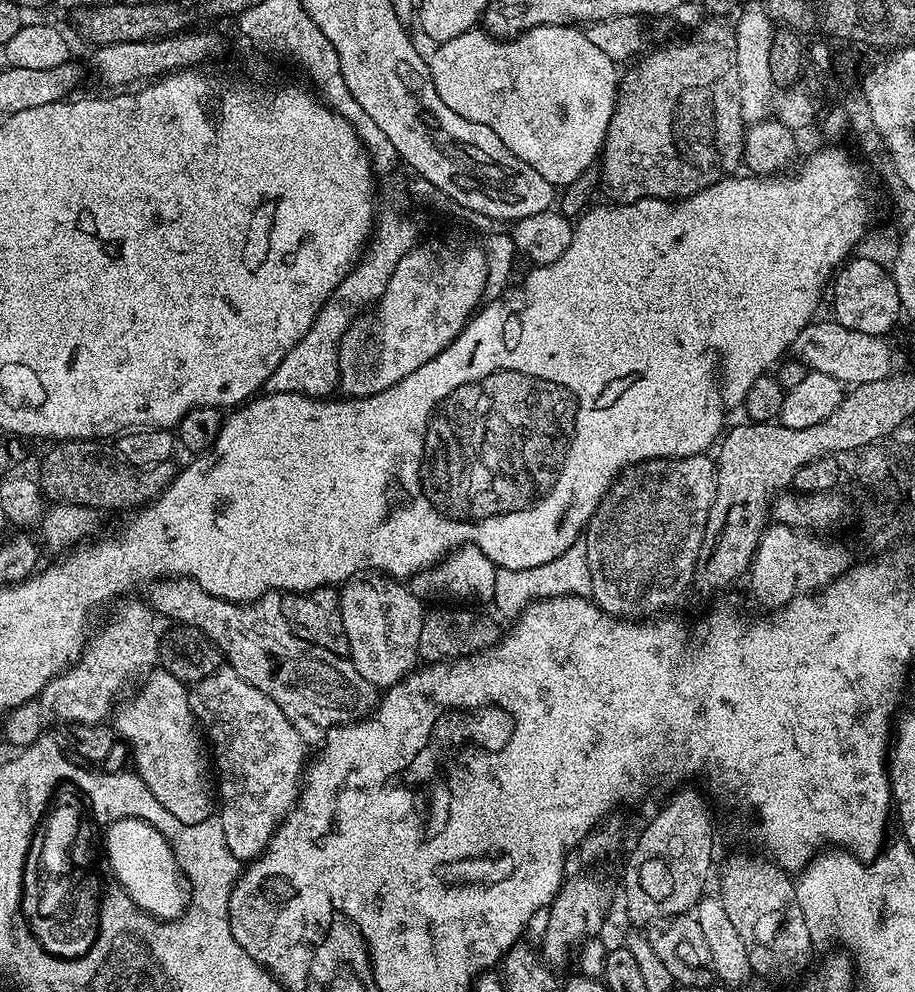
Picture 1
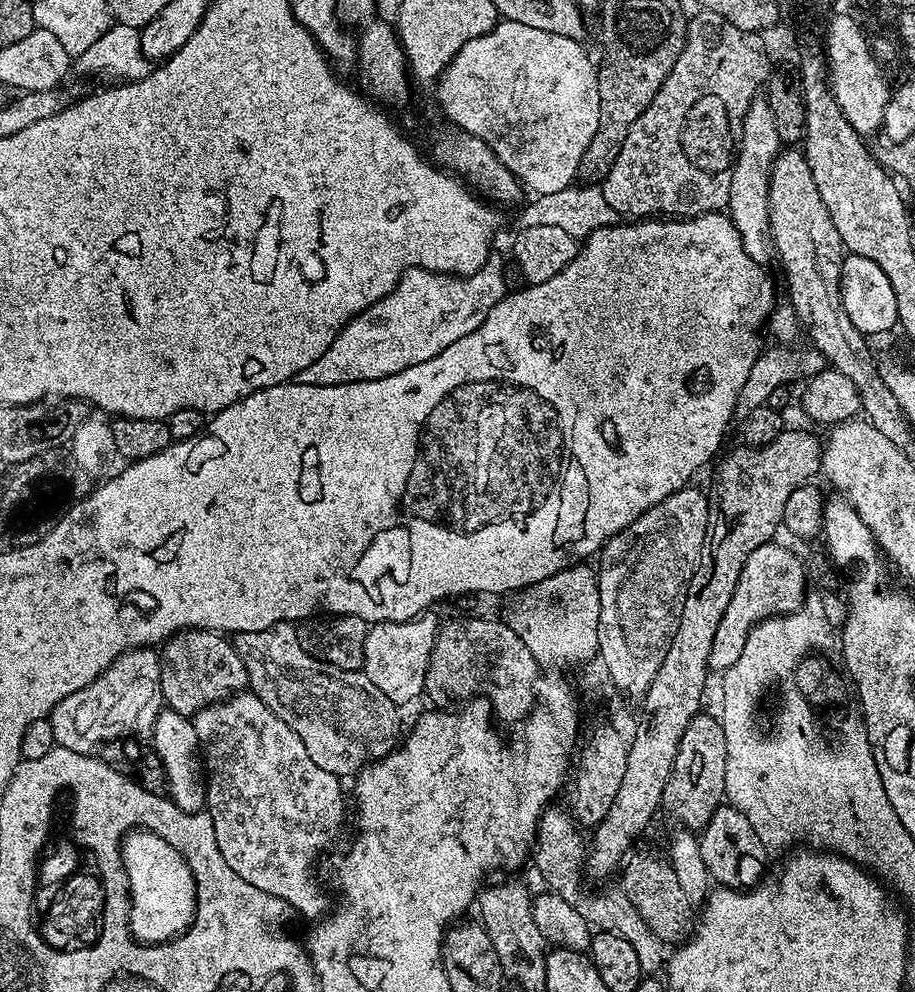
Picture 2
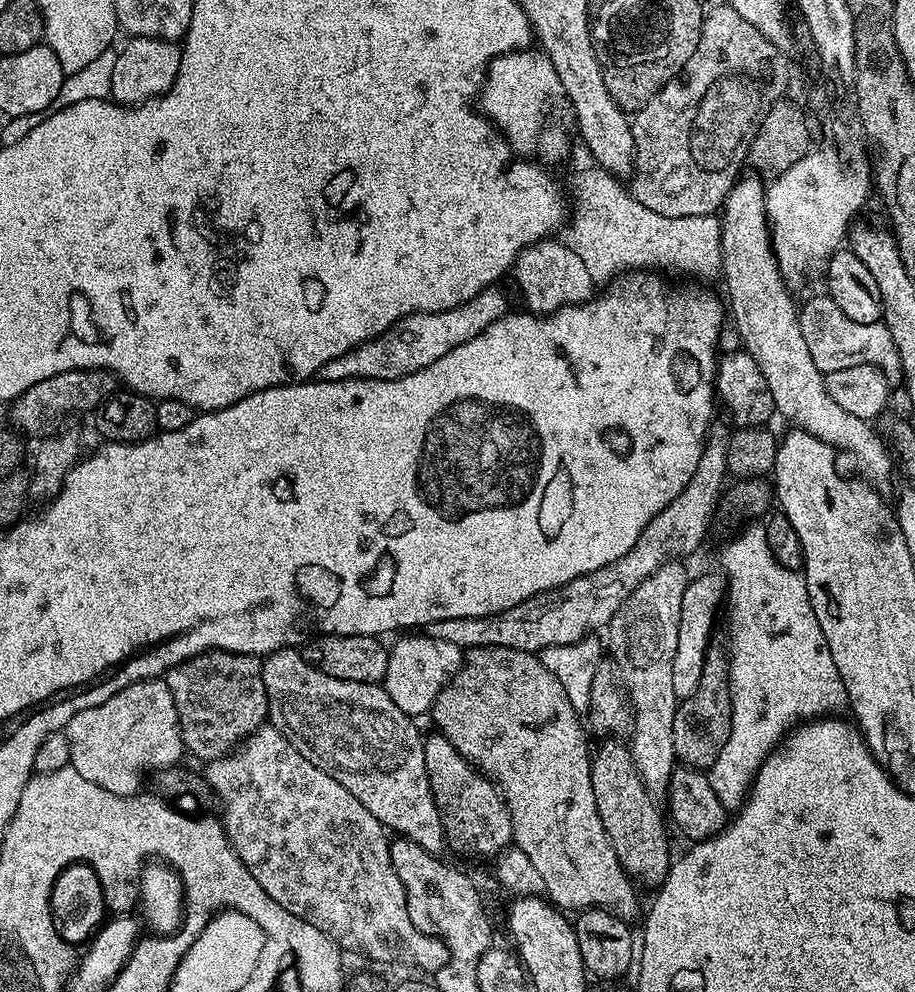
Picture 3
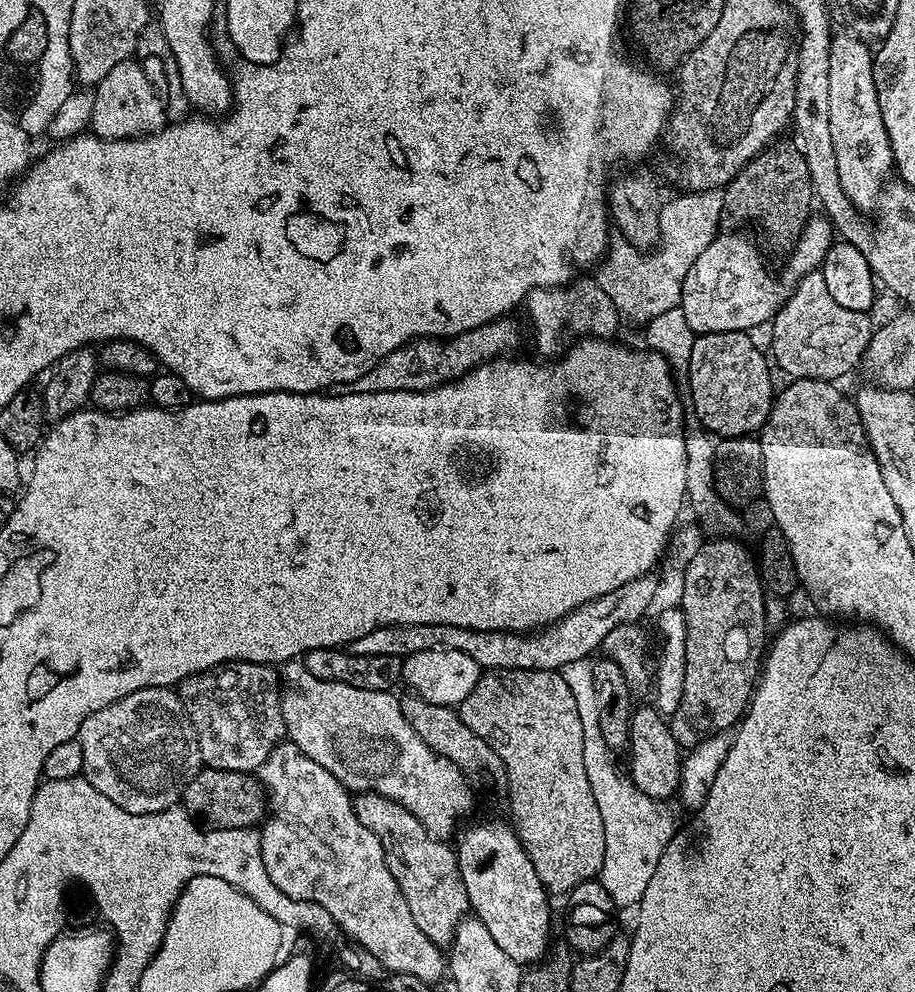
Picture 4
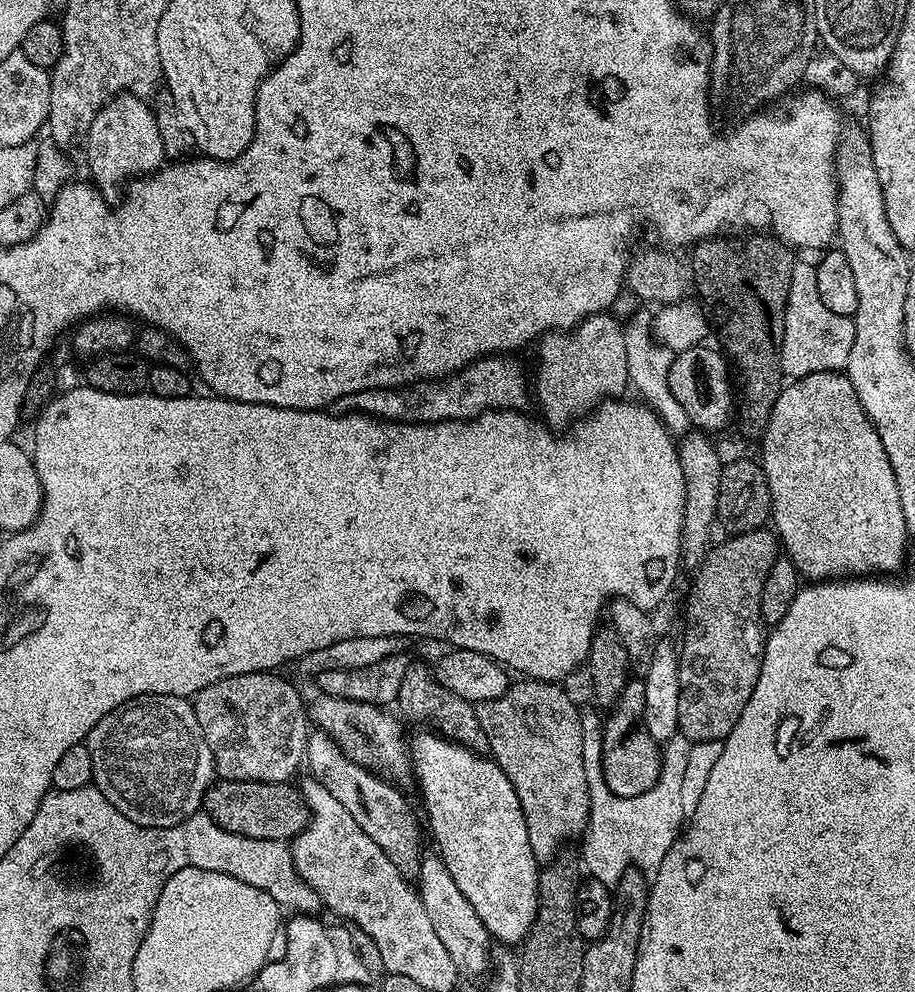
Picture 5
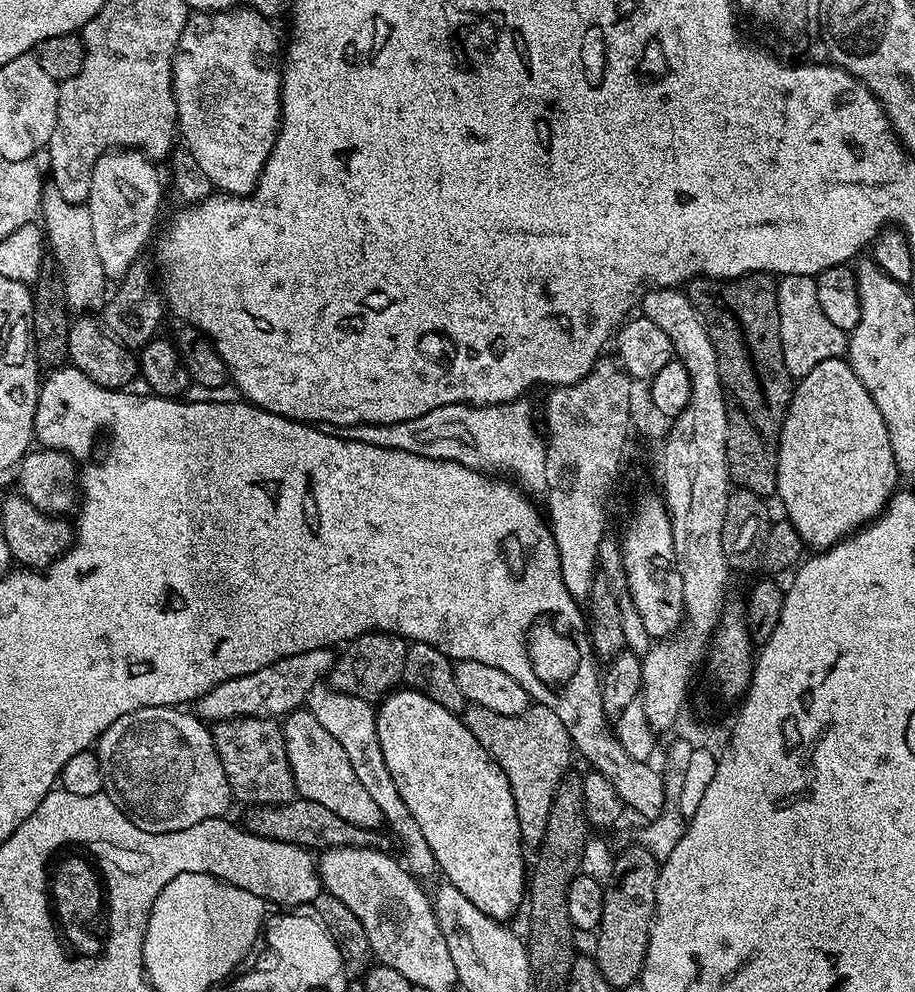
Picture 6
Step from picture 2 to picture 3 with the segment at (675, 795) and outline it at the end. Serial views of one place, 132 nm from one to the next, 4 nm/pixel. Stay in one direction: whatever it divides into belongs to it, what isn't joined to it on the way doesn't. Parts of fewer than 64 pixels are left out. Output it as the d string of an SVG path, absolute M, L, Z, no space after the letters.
M716 646L709 647L698 688L685 700L679 701L674 714L674 750L681 765L697 770L711 769L732 725L732 691L728 689L728 656Z

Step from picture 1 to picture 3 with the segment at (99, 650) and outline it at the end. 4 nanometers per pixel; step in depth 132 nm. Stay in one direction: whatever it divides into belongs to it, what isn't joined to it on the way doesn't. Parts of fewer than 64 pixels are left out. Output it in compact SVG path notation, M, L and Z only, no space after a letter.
M167 679L139 680L114 694L106 702L95 704L93 708L82 710L70 718L67 729L70 742L70 767L78 770L86 782L102 786L119 796L135 796L144 784L147 772L157 774L163 768L175 768L181 763L180 755L185 755L184 739L180 736L178 710L174 706L174 694L170 694Z

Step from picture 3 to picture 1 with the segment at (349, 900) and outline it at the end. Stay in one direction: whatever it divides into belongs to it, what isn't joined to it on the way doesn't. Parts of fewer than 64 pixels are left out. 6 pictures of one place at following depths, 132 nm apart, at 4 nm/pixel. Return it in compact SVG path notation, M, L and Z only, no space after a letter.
M221 666L214 674L210 674L206 678L199 680L197 684L191 685L188 693L188 704L192 707L192 715L195 716L197 725L202 729L207 743L211 747L212 744L216 747L216 756L214 752L214 772L218 777L218 819L222 822L222 834L226 834L226 846L230 846L230 854L235 860L251 862L267 848L270 838L276 833L276 827L296 807L296 797L300 795L302 787L302 773L306 768L306 756L304 760L305 741L297 732L296 727L286 718L286 714L282 714L282 710L278 710L276 703L270 698L266 698L266 694L262 694L262 690L250 686L250 682L246 682L246 678L242 678L234 669L227 666Z

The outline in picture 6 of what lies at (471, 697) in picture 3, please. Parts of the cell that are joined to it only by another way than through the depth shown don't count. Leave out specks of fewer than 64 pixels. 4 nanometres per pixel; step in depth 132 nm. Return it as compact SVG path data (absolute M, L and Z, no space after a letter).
M533 703L517 716L494 714L494 710L486 710L486 706L468 704L462 719L510 782L521 841L525 845L539 846L544 841L546 822L550 822L550 808L558 786L569 775L572 756L574 760L572 739L562 718L558 718L554 710Z

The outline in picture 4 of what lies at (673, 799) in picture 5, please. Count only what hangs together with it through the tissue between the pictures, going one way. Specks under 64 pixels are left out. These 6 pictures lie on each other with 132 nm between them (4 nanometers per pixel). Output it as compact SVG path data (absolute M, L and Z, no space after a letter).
M591 659L579 660L570 662L559 673L566 686L570 686L570 694L574 694L574 703L578 706L578 719L582 721L582 766L586 766L586 782L590 782L594 802L598 802L598 814L602 814L602 830L606 834L606 854L598 879L617 909L635 909L642 894L646 894L650 878L654 878L662 850L666 850L666 846L676 835L678 823L676 824L676 816L668 809L667 803L657 803L639 792L631 779L625 778L622 772L620 777L620 772L612 761L613 749L608 748L602 738L600 703L594 691L592 666Z

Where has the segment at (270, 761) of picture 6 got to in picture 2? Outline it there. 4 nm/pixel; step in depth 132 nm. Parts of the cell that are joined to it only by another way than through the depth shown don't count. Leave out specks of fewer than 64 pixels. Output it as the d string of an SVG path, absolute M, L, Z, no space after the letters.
M185 628L164 641L158 652L160 658L160 685L165 705L171 711L193 717L206 706L226 700L249 687L246 665L238 658L238 650L227 635L211 632L209 628Z

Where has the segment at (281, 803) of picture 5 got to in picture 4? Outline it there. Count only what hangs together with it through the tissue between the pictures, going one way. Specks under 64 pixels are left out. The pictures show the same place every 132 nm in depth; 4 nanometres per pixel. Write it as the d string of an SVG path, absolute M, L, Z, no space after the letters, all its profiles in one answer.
M207 766L187 786L181 805L200 828L207 830L253 829L267 817L267 795L253 775Z

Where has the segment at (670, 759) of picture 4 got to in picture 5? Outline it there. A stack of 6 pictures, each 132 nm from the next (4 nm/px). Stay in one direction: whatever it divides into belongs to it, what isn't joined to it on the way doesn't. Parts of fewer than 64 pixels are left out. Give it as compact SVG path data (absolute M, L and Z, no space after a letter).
M629 679L628 685L622 690L618 702L611 709L612 724L620 733L616 737L605 739L604 742L604 781L616 796L641 796L653 791L660 781L662 748L643 727L636 726L631 732L632 723L643 721L646 706L646 686L643 679Z

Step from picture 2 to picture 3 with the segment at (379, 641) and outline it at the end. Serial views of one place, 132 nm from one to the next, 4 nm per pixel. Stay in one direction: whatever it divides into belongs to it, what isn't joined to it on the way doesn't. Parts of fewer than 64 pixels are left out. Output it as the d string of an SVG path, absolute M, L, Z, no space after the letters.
M404 634L400 638L396 645L388 648L382 687L386 694L390 694L390 702L394 702L398 710L410 717L420 718L423 712L424 715L431 713L432 704L438 698L438 694L464 665L465 649L454 646L454 642L446 642L442 638L434 638L427 634Z

